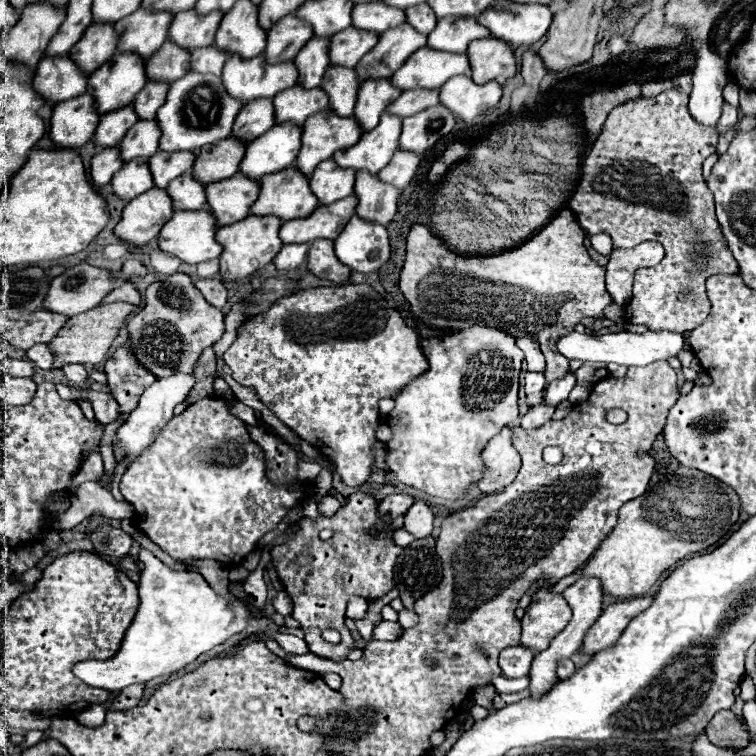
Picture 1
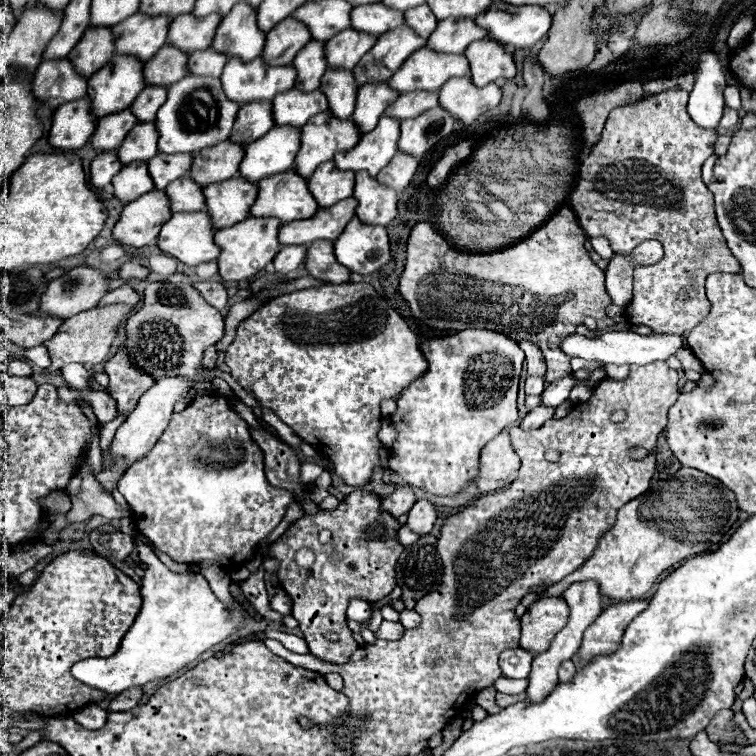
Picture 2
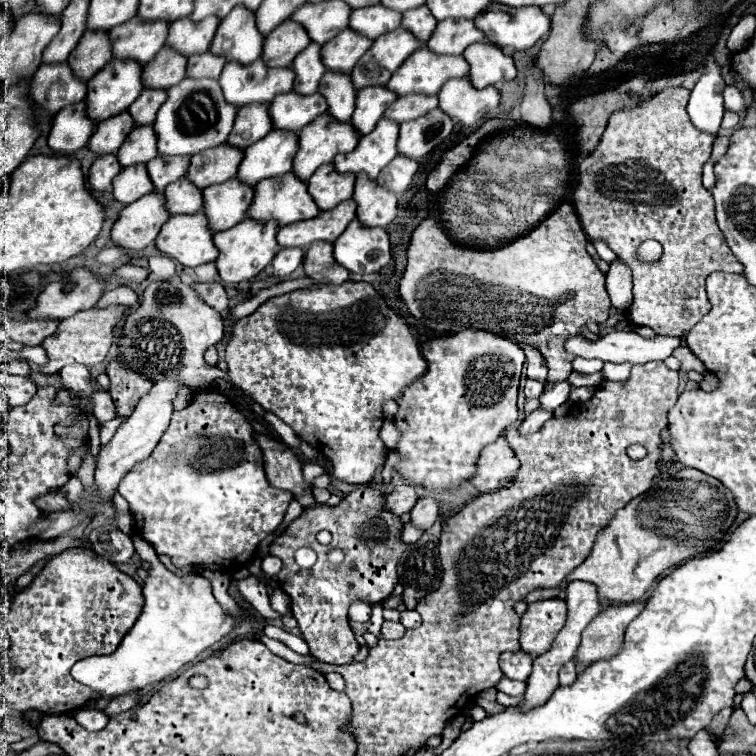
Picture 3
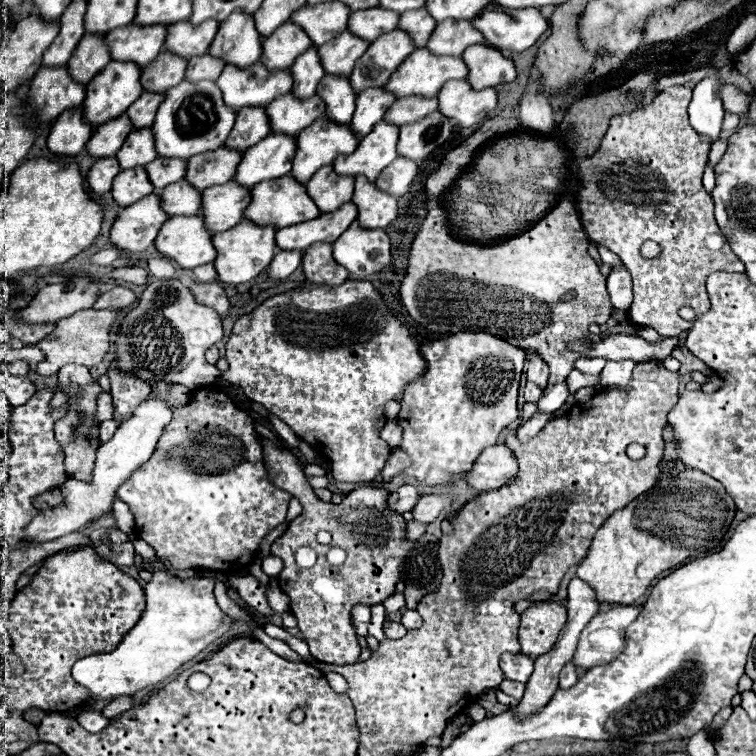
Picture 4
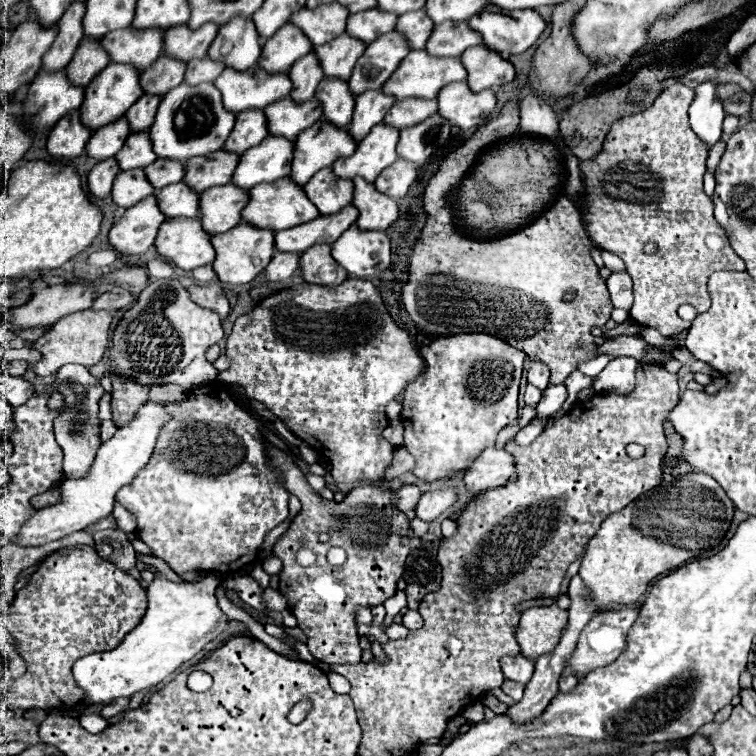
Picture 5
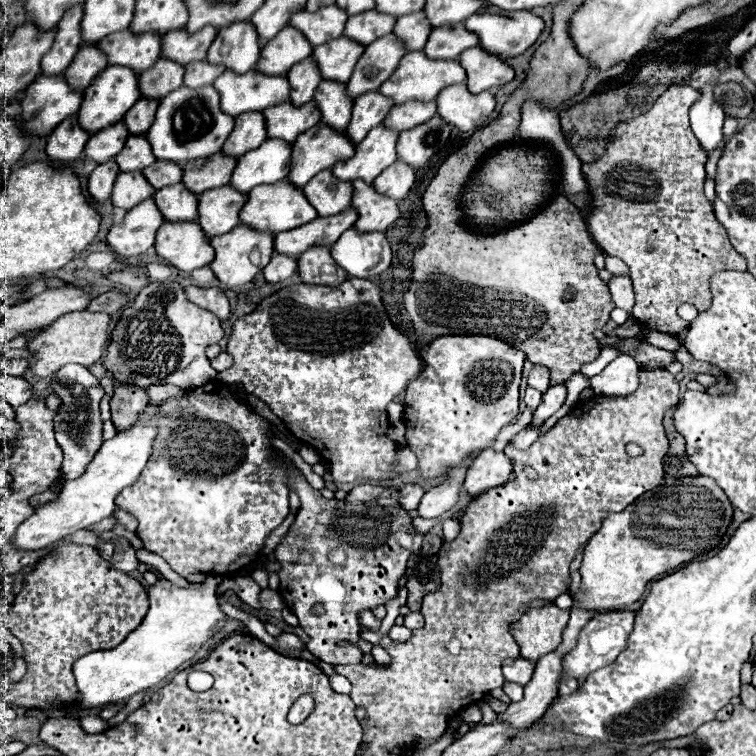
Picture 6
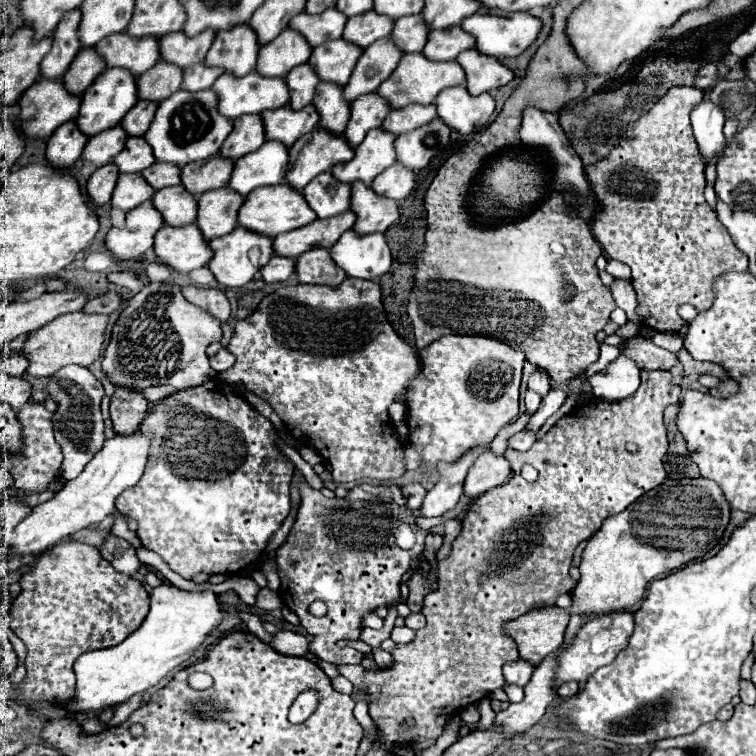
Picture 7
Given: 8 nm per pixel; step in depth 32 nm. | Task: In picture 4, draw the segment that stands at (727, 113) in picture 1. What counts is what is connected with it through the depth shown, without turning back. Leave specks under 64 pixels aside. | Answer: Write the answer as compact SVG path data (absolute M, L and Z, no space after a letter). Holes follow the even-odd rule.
M726 114L724 124L722 124L722 136L734 134L738 130L738 122L740 122L740 118L736 114Z

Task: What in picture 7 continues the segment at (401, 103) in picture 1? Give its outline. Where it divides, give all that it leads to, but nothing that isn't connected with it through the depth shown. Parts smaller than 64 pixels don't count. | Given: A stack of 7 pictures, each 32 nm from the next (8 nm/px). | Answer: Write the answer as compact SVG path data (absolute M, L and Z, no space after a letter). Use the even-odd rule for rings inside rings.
M406 106L404 110L392 110L382 124L382 130L396 136L408 134L436 118L436 106Z

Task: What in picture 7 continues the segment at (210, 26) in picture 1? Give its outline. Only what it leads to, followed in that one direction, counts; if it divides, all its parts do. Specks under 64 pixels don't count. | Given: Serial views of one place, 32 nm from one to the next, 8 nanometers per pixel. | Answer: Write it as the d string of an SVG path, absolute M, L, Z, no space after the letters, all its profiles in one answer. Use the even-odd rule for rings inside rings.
M204 30L204 34L198 34L196 38L188 38L184 32L168 34L168 38L160 38L160 58L178 68L190 68L206 58L214 34L216 32L212 30Z

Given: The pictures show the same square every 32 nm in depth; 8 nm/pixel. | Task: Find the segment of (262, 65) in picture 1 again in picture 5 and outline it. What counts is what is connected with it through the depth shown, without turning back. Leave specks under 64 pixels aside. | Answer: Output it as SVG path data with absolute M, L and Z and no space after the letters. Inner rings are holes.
M258 66L248 70L248 74L236 74L226 68L214 84L222 92L222 104L230 114L262 110L292 92L288 74L264 74Z

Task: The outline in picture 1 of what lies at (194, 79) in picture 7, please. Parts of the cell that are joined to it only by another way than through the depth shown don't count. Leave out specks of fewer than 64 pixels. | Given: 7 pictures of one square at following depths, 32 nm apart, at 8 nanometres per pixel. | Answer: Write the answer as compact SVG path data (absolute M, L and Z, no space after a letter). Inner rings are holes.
M208 46L204 50L194 50L190 56L190 70L200 72L200 74L210 72L214 76L220 76L226 58L228 58L228 54L220 54L218 50L212 50L212 46Z

